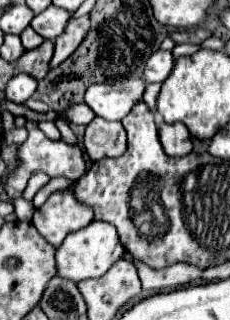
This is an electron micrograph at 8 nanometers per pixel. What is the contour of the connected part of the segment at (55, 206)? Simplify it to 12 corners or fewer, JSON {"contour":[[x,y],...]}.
{"contour":[[71,189],[53,193],[33,215],[55,247],[87,227],[93,211]]}

